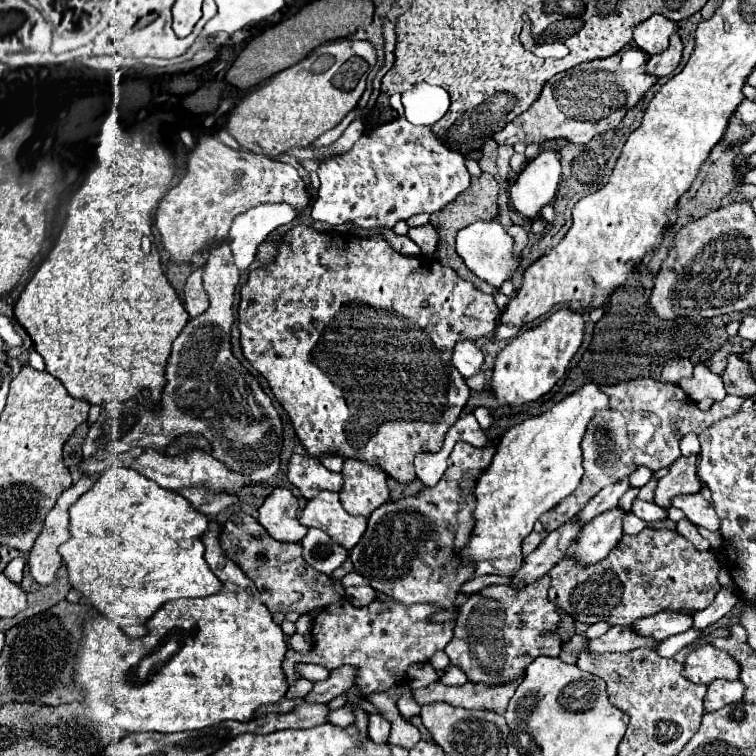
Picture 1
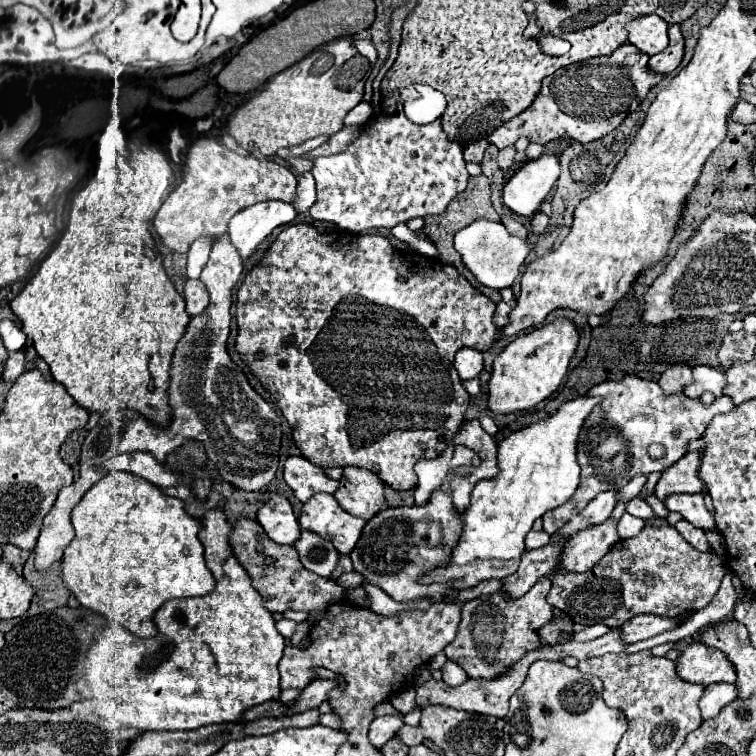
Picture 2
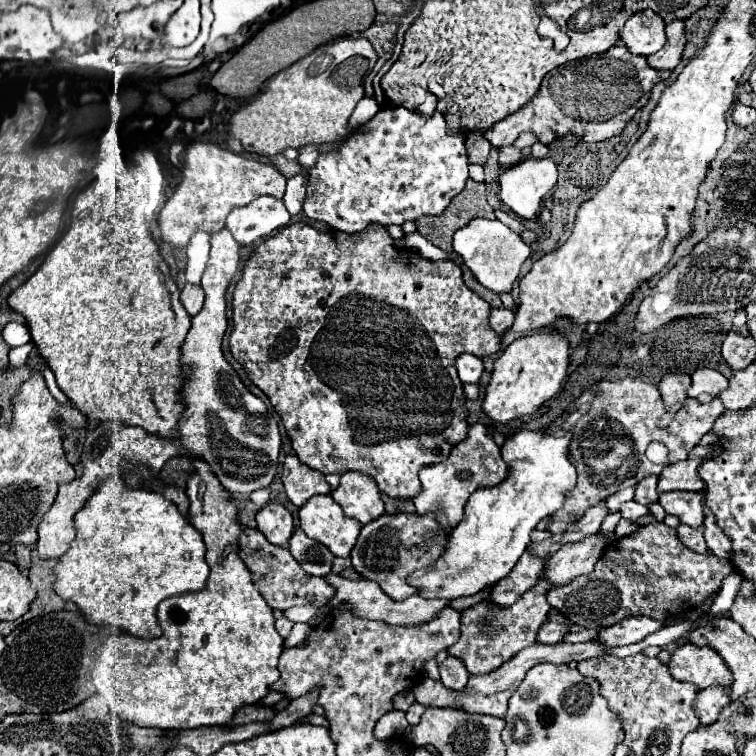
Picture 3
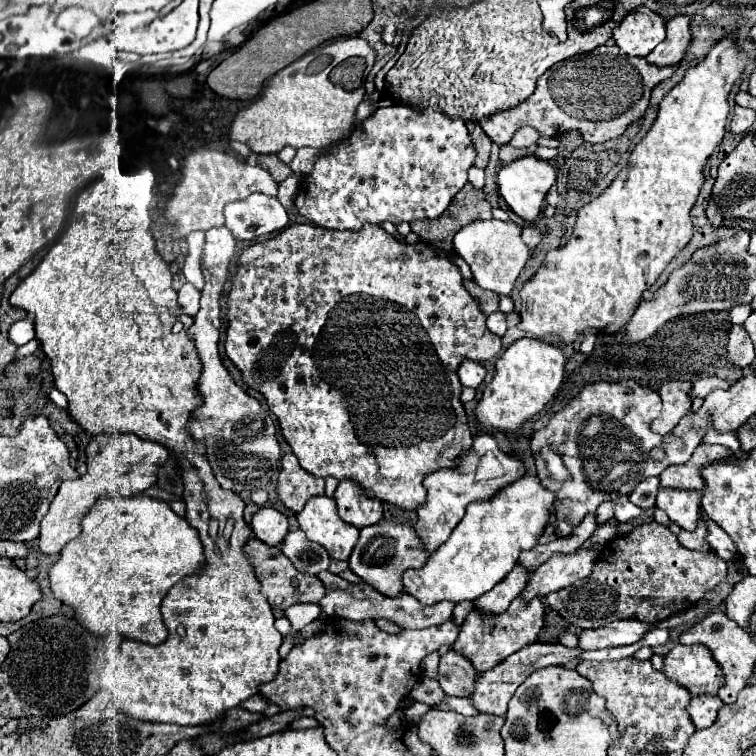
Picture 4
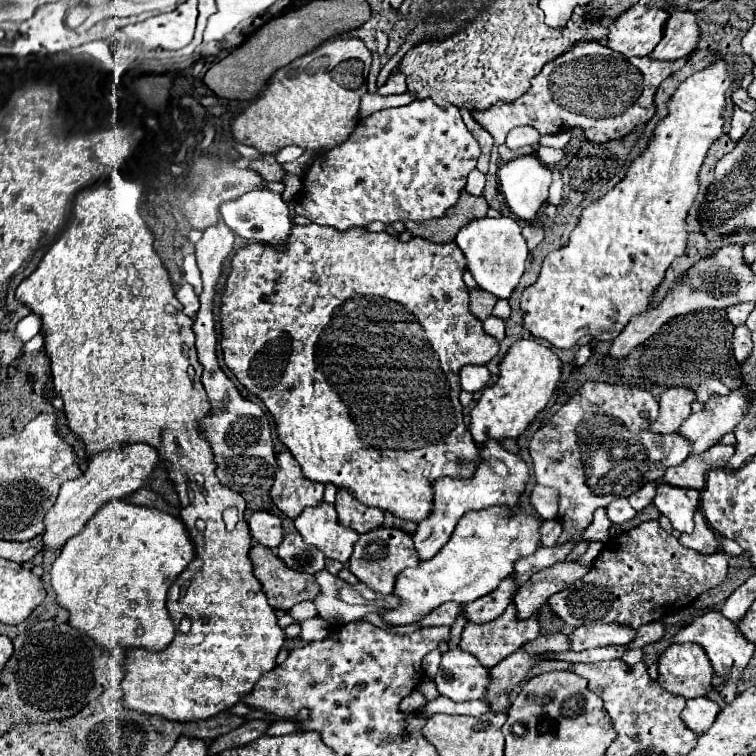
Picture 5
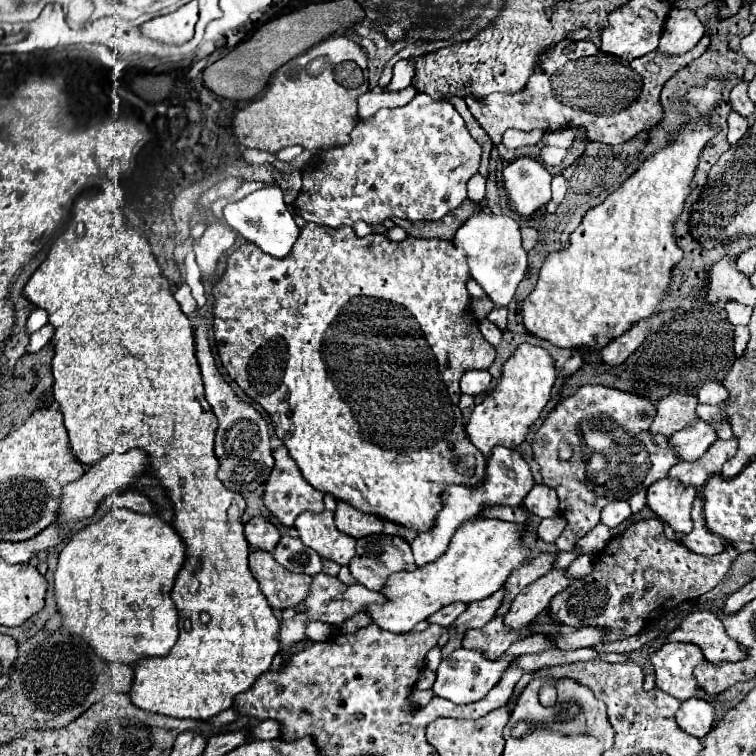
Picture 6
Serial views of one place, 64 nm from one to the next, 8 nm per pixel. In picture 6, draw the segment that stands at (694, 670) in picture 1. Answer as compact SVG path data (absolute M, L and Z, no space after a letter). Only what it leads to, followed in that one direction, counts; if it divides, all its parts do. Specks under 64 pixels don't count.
M684 642L664 644L650 656L650 664L656 676L656 688L678 700L696 696L696 680L692 678L692 670L704 660L706 658L698 646Z

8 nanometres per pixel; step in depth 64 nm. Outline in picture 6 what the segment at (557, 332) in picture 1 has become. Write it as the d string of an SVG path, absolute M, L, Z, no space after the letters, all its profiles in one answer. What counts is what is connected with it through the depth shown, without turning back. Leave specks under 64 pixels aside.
M520 344L512 358L504 364L502 378L498 380L496 388L484 398L482 404L474 406L470 422L466 426L470 442L484 454L484 458L490 458L494 446L506 446L514 450L526 440L530 426L540 418L542 408L550 400L550 390L554 382L556 368L550 354L540 346Z

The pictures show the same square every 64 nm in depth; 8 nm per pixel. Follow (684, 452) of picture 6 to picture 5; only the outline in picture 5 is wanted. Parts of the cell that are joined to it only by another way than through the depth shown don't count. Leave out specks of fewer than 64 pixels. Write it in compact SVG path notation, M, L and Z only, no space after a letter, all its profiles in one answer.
M742 386L728 396L712 398L704 412L692 414L682 426L680 436L684 436L688 442L692 442L690 454L702 454L710 446L714 446L724 434L732 432L736 422L744 416L744 410L748 410L750 394L748 388Z

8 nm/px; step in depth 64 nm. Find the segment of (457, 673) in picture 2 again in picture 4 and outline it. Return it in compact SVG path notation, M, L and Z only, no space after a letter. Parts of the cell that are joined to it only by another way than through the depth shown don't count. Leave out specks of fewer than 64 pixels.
M448 650L440 658L438 682L440 682L440 688L446 692L446 696L460 696L460 698L472 696L476 678L478 678L478 672L474 670L472 662L466 656L456 654L454 650Z

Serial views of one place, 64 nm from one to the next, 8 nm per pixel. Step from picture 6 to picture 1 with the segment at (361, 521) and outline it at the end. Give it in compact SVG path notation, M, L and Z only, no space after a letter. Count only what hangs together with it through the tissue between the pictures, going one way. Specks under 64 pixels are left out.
M344 460L344 486L340 490L340 502L352 516L368 518L378 506L388 502L388 476L358 460Z

